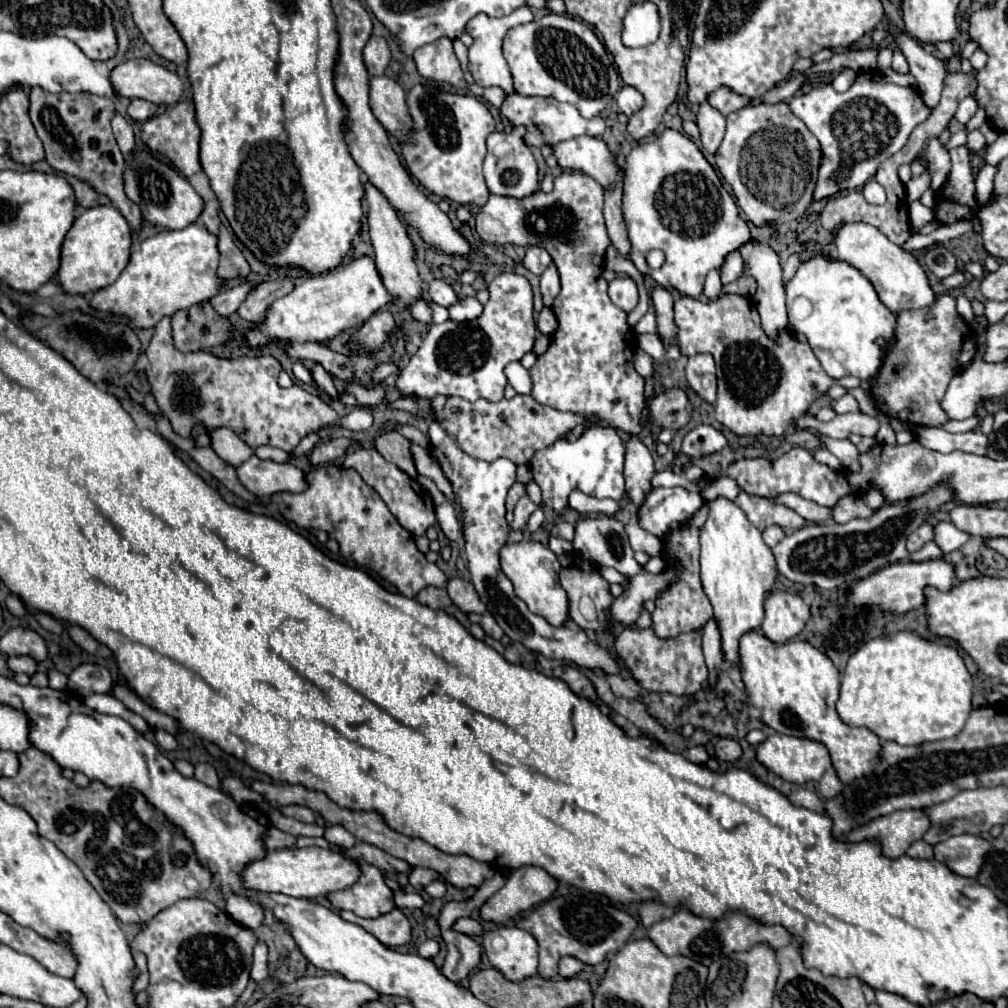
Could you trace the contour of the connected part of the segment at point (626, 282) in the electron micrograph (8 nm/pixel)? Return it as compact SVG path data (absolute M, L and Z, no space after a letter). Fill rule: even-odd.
M627 276L627 278L617 278L609 282L609 298L613 304L625 312L631 312L639 304L639 294L637 294L637 284Z

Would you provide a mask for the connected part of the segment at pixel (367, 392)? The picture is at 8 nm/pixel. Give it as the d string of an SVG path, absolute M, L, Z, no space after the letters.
M351 384L349 386L349 392L357 398L357 402L361 406L379 406L383 402L387 402L387 390L381 388L381 386L371 386L371 388L361 388L359 384Z

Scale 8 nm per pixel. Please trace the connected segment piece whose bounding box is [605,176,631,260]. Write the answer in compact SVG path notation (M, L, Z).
M619 176L619 184L615 190L605 192L605 226L611 238L611 244L619 250L619 254L627 260L629 258L629 238L627 238L627 226L623 220L623 212L621 212L621 176Z

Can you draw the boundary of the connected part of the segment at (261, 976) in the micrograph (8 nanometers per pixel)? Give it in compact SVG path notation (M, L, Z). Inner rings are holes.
M259 942L255 946L255 960L253 960L253 968L251 968L251 980L261 984L263 980L267 980L267 946L263 942Z

